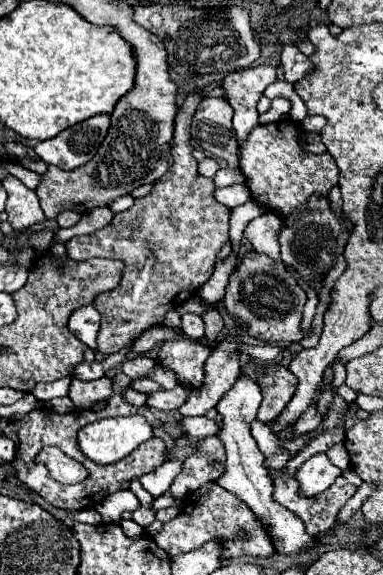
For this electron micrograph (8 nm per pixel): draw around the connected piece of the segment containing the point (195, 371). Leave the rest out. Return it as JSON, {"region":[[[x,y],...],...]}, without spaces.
{"region":[[[177,310],[165,316],[165,328],[173,330],[177,338],[165,340],[157,354],[157,362],[175,372],[177,382],[189,390],[203,388],[205,380],[205,360],[211,356],[211,348],[207,344],[199,344],[197,340],[185,336],[181,332],[181,316]]]}

